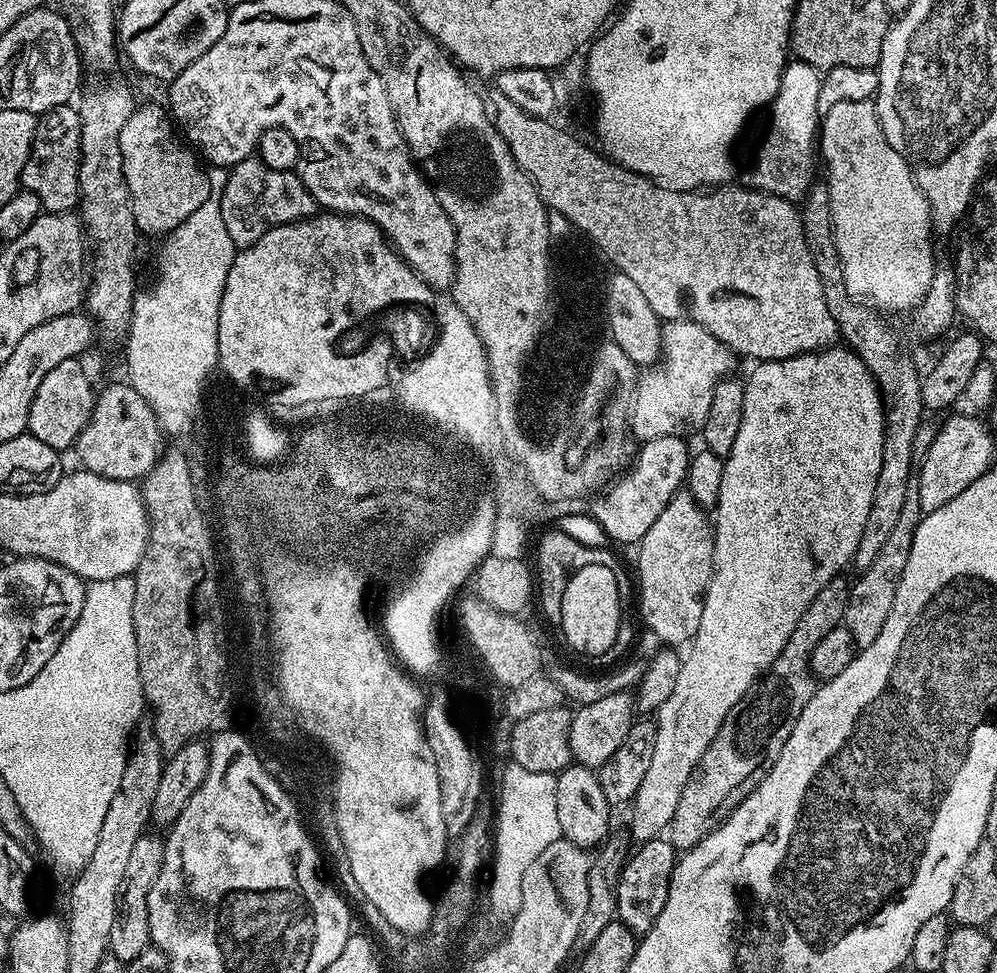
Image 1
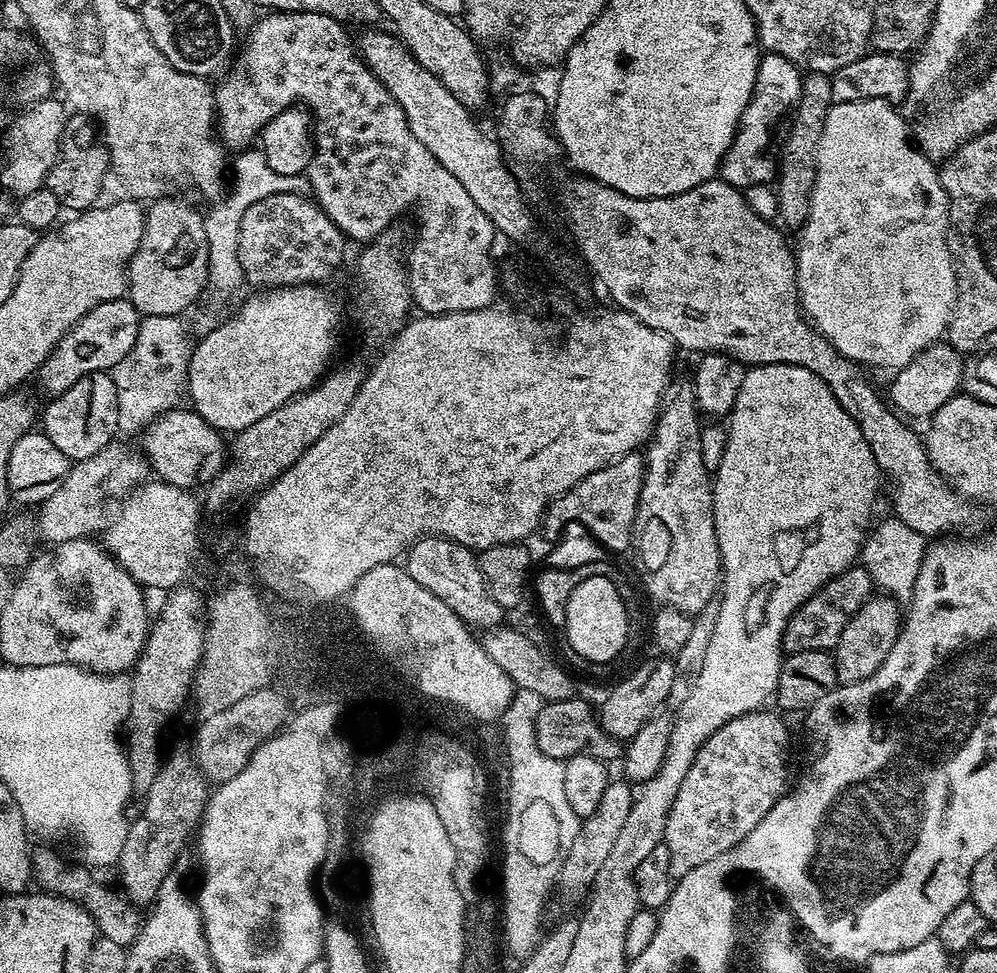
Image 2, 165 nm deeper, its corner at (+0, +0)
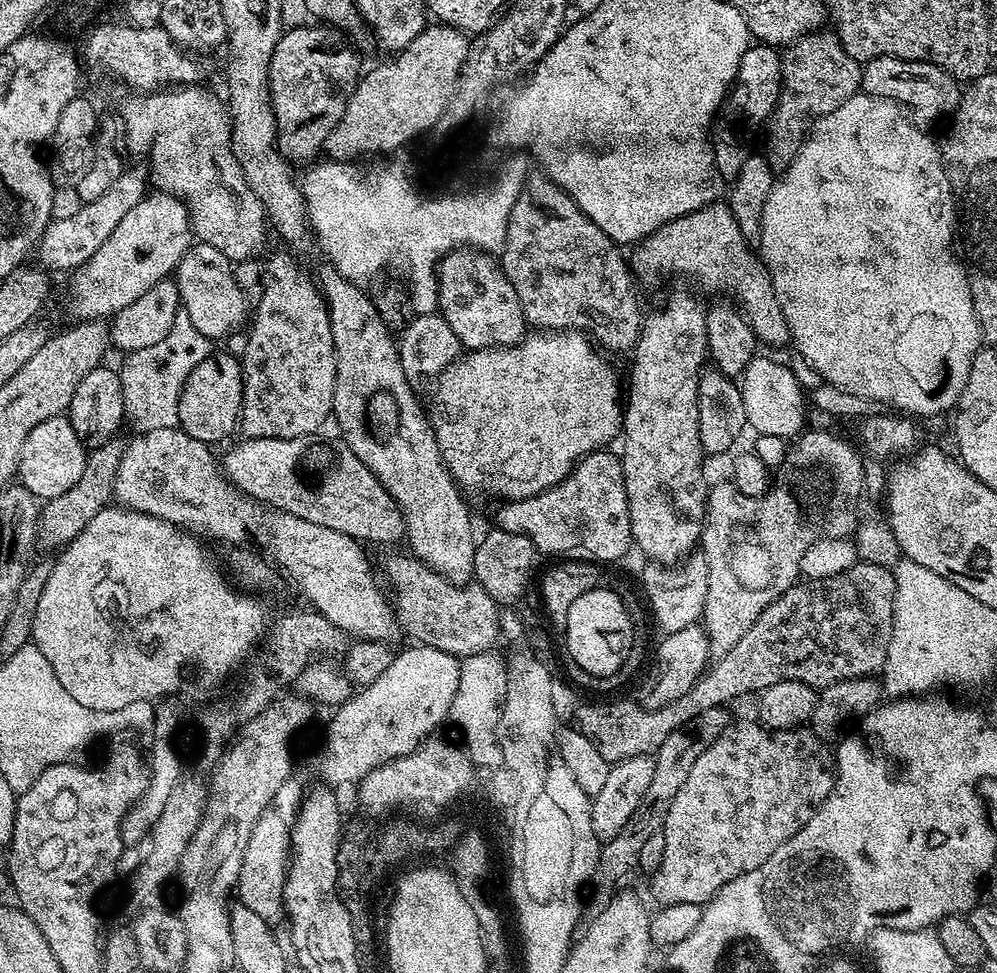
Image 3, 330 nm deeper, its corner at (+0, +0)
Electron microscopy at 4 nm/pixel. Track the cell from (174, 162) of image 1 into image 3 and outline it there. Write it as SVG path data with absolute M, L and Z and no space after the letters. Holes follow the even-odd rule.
M197 243L189 248L188 253L180 259L174 273L174 279L180 291L182 311L190 316L194 326L208 336L212 342L217 342L236 332L244 315L249 315L250 304L244 301L244 292L236 281L233 261L222 254L222 250L214 250L208 244Z

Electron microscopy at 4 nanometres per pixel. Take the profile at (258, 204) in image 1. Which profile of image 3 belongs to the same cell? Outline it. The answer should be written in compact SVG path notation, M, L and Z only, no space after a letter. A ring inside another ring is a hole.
M284 252L276 253L268 262L268 278L258 306L256 308L255 305L254 308L252 330L242 354L240 353L243 402L240 404L238 430L245 439L264 437L289 440L309 437L325 421L329 421L332 413L337 364L328 307L315 279L311 279L309 274L300 268L293 253Z

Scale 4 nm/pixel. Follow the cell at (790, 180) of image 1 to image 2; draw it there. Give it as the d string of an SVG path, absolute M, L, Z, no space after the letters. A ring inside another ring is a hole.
M769 52L761 55L752 97L744 113L740 115L736 136L728 147L724 161L720 163L719 179L741 190L749 190L755 184L771 185L775 181L778 164L773 157L772 160L768 157L768 123L780 120L784 115L785 119L795 109L800 101L803 81L801 69L794 62L782 58L782 54Z

